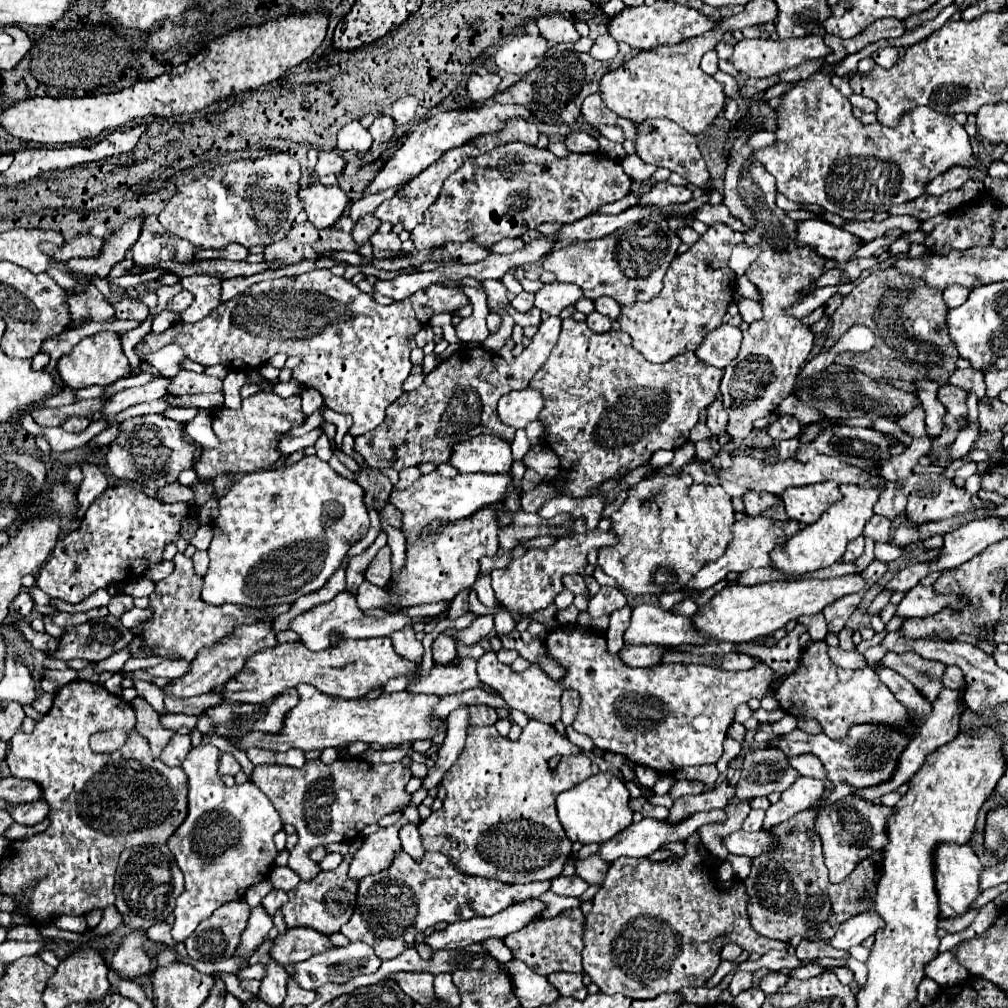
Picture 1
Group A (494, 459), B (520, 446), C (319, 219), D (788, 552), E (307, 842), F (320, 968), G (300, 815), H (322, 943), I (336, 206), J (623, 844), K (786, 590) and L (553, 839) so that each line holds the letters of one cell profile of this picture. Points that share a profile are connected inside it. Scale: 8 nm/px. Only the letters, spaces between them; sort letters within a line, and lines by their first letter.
A
B
C I
D
E G
F
H
J
K
L

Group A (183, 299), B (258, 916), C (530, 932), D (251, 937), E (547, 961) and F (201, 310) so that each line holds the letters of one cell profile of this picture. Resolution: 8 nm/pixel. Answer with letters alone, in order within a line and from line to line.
A
B D
C E
F

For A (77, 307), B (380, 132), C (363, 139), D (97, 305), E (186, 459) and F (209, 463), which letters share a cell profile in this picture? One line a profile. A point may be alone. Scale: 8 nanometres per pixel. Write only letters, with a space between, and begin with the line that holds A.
A D
B
C
E
F

